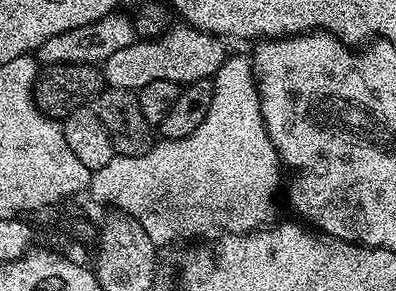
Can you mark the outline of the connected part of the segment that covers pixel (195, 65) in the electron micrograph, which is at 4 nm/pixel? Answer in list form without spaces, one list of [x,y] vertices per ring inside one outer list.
[[[172,26],[159,39],[136,39],[135,43],[125,46],[125,50],[117,50],[117,54],[109,54],[109,58],[101,65],[103,79],[108,88],[132,90],[149,86],[149,82],[154,80],[169,80],[180,86],[186,86],[198,80],[211,80],[224,62],[223,44],[224,41],[220,37],[212,36],[209,32],[202,32],[190,26]]]

